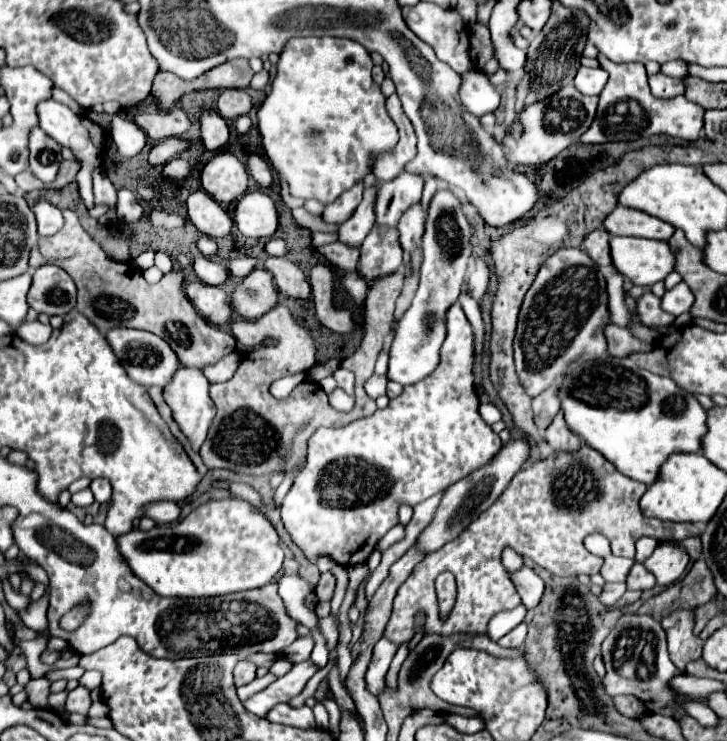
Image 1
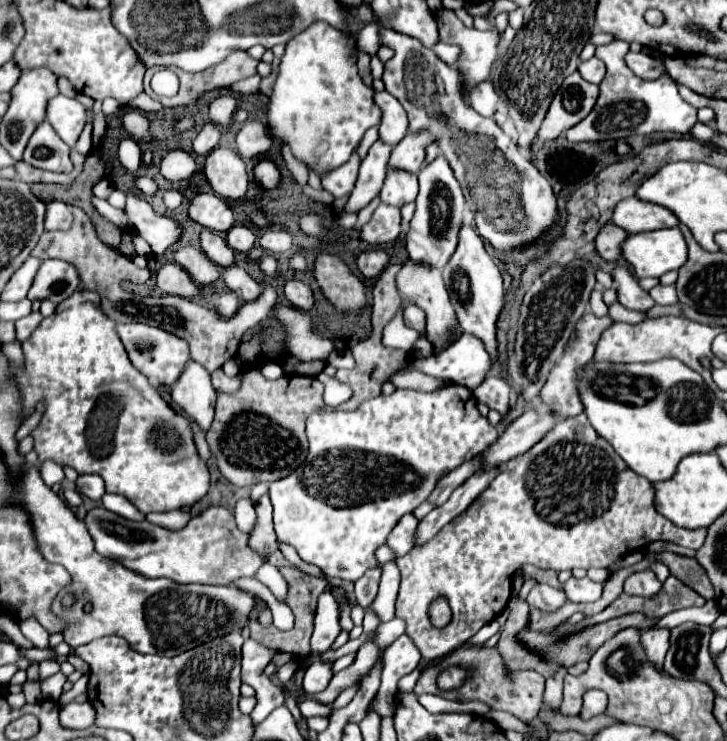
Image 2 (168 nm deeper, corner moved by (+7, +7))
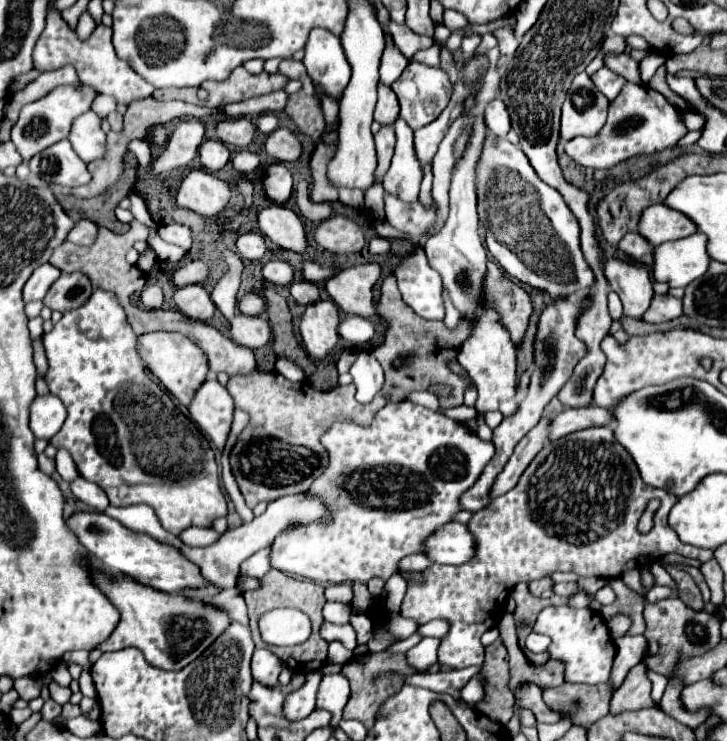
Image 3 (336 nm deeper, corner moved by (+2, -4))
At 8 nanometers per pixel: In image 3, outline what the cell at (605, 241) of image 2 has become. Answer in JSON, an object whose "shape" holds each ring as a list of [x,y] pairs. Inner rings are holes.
{"shape":[[[627,233],[619,241],[619,249],[625,251],[627,255],[631,255],[635,261],[643,263],[645,267],[651,267],[653,265],[653,245],[647,243],[647,239],[643,239],[643,235]]]}

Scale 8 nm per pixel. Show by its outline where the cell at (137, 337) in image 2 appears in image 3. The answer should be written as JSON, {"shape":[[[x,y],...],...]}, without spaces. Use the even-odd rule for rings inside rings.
{"shape":[[[155,331],[155,333],[145,333],[139,337],[139,353],[151,373],[167,387],[169,393],[173,393],[181,405],[189,407],[191,399],[195,397],[195,391],[205,383],[207,373],[209,373],[209,363],[205,351],[197,343],[193,343],[189,337],[173,331]]]}

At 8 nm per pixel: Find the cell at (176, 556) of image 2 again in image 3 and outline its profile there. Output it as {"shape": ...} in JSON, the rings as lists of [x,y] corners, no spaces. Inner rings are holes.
{"shape":[[[79,511],[79,513],[73,513],[65,523],[77,535],[77,539],[85,545],[85,549],[95,559],[99,559],[99,563],[105,569],[111,569],[113,573],[115,571],[123,573],[123,575],[131,577],[133,581],[149,585],[163,593],[173,593],[173,591],[181,591],[181,589],[189,589],[189,587],[207,585],[199,573],[199,567],[195,567],[195,563],[191,563],[175,547],[171,547],[167,543],[159,543],[157,539],[149,537],[147,533],[131,531],[105,513]]]}

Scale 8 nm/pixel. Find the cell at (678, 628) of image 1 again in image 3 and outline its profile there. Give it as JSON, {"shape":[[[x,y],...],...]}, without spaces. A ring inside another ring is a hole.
{"shape":[[[645,663],[635,665],[627,679],[623,681],[623,687],[619,687],[611,699],[611,713],[619,715],[623,711],[639,711],[641,707],[653,707],[651,699],[651,681],[647,679]]]}

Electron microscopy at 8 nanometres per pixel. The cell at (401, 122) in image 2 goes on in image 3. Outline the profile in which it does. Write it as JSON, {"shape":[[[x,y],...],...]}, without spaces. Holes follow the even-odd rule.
{"shape":[[[379,83],[379,101],[375,107],[375,121],[379,121],[381,125],[393,125],[397,117],[399,117],[397,95],[389,85]]]}

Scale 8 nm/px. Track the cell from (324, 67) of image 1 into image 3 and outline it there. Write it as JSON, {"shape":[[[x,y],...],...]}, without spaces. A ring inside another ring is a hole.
{"shape":[[[313,29],[305,45],[303,63],[315,83],[317,97],[321,97],[319,91],[325,91],[335,101],[339,101],[351,77],[351,65],[345,59],[341,39],[337,35],[331,35],[327,29]]]}

